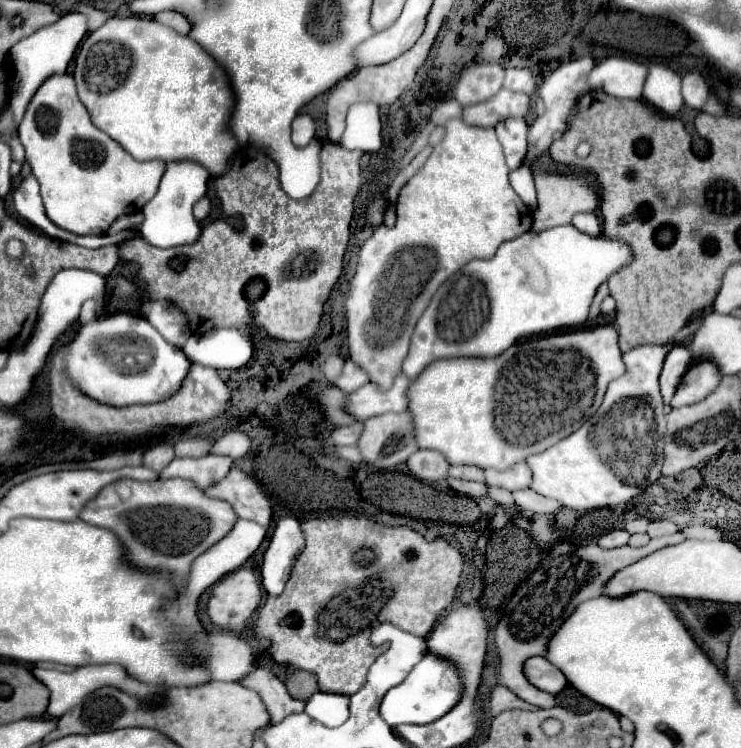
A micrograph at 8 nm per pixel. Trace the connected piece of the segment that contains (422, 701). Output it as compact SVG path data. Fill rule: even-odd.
M427 653L405 677L405 681L393 687L385 695L381 703L381 717L391 727L397 727L401 723L427 725L427 723L433 723L435 719L441 719L441 715L449 713L459 703L461 695L463 695L463 681L461 681L461 673L457 665L449 659Z

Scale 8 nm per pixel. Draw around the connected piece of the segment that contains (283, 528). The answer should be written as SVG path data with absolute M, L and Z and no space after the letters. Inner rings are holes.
M281 515L261 567L263 587L271 597L279 597L283 593L291 567L303 547L305 537L301 533L301 523L291 515Z

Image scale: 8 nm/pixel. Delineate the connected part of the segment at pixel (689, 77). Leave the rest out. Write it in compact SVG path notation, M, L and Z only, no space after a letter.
M685 73L681 77L681 81L683 81L685 105L689 105L693 109L701 109L701 105L705 103L705 99L709 95L709 87L707 87L705 79L699 73Z

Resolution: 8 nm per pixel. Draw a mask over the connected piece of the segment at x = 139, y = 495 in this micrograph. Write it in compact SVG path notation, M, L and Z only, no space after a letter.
M121 479L105 487L101 495L81 511L81 519L115 531L127 549L129 561L141 569L169 571L175 577L175 585L181 587L191 561L223 539L239 517L227 501L207 497L203 489L187 479Z

